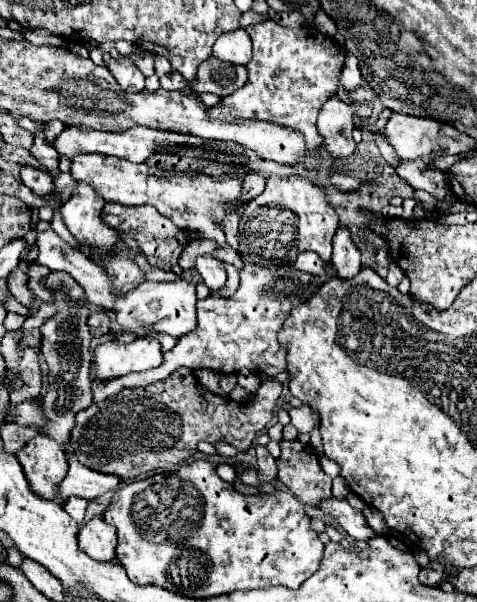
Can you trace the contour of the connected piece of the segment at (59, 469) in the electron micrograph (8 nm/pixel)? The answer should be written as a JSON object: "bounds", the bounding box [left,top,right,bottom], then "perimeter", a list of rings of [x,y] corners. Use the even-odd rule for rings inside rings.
{"bounds":[17,432,67,498],"perimeter":[[[39,432],[17,452],[17,460],[31,486],[45,498],[55,498],[55,486],[67,474],[67,460],[59,442],[45,432]]]}

